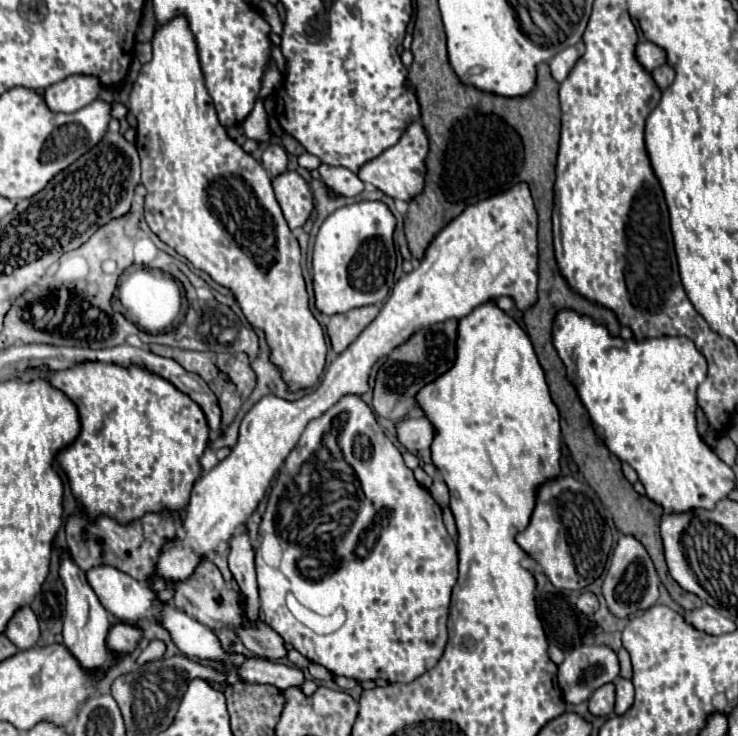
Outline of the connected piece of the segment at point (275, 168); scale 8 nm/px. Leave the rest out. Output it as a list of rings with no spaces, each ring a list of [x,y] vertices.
[[[270,144],[264,154],[262,154],[262,166],[268,170],[268,174],[272,178],[284,174],[288,168],[288,158],[286,158],[286,150],[278,144]]]

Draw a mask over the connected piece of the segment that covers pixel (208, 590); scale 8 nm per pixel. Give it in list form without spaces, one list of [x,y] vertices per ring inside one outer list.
[[[210,560],[202,562],[202,566],[198,566],[198,570],[192,574],[190,580],[176,584],[174,604],[184,606],[188,616],[196,618],[198,622],[202,622],[208,628],[224,628],[226,624],[238,626],[240,618],[244,618],[240,594],[236,590],[232,590],[232,588],[226,588],[218,568]]]

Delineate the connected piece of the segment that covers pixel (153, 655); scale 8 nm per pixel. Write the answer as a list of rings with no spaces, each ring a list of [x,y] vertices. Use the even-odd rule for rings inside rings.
[[[152,640],[152,642],[148,644],[148,648],[140,654],[138,664],[150,662],[150,660],[158,660],[158,658],[162,658],[162,656],[164,656],[164,652],[166,652],[166,644],[164,644],[162,640]]]

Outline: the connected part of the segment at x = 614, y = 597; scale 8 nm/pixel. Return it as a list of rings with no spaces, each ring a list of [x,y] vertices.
[[[622,536],[614,548],[610,568],[602,584],[602,594],[612,616],[632,618],[628,614],[634,614],[638,610],[648,610],[658,602],[658,586],[660,586],[660,580],[646,548],[634,536]]]

